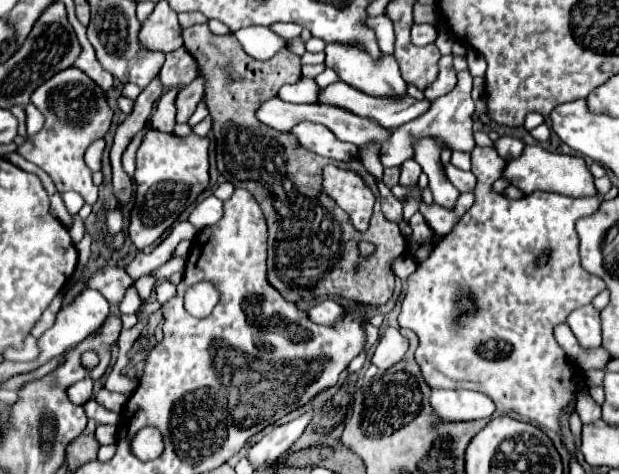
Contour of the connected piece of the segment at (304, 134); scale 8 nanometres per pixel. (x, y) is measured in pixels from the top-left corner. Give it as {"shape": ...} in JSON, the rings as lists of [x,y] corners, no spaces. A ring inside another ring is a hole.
{"shape":[[[301,122],[291,130],[297,140],[307,148],[309,152],[315,152],[319,156],[333,158],[337,162],[353,162],[361,158],[361,152],[353,144],[343,144],[341,140],[335,138],[335,134],[327,132],[327,128],[311,122]]]}

